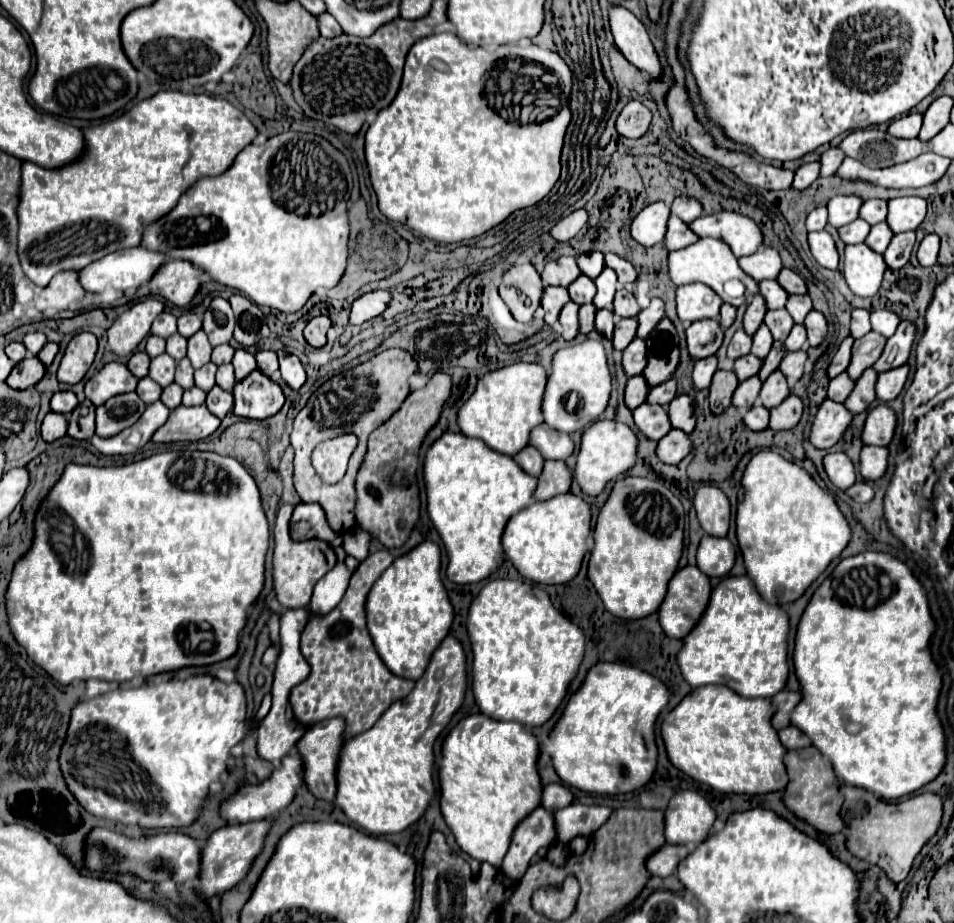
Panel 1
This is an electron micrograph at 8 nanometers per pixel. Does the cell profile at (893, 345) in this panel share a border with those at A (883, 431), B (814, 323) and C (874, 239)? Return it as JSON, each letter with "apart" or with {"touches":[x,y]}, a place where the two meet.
{"A":"apart","B":"apart","C":"apart"}

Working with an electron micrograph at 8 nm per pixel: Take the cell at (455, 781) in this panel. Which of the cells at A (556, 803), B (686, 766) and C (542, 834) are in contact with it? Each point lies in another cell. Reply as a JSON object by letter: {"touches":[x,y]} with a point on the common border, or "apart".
{"A":{"touches":[540,795]},"B":"apart","C":{"touches":[511,834]}}

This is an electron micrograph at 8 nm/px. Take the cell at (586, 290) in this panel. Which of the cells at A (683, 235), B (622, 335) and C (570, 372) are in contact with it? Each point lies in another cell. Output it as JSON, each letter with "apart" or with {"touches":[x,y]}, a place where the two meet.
{"A":"apart","B":"apart","C":"apart"}

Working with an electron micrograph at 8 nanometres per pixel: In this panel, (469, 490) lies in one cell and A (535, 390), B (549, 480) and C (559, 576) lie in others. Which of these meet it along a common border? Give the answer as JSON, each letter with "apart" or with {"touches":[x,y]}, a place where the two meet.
{"A":{"touches":[486,445]},"B":{"touches":[534,488]},"C":{"touches":[505,526]}}

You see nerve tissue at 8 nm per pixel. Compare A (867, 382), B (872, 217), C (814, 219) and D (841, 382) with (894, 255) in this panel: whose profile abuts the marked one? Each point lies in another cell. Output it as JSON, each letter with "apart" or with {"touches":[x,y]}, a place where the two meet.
{"A":"apart","B":"apart","C":"apart","D":"apart"}

